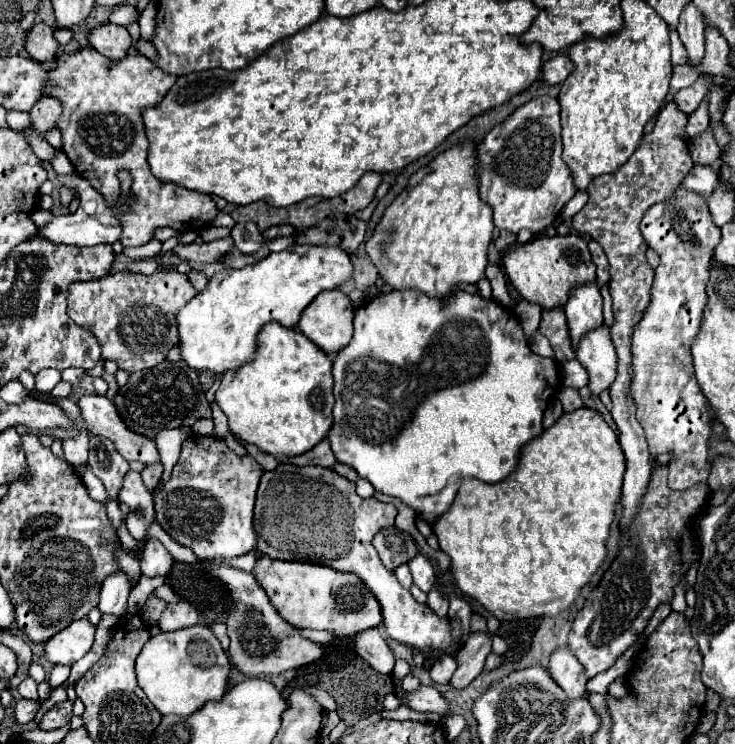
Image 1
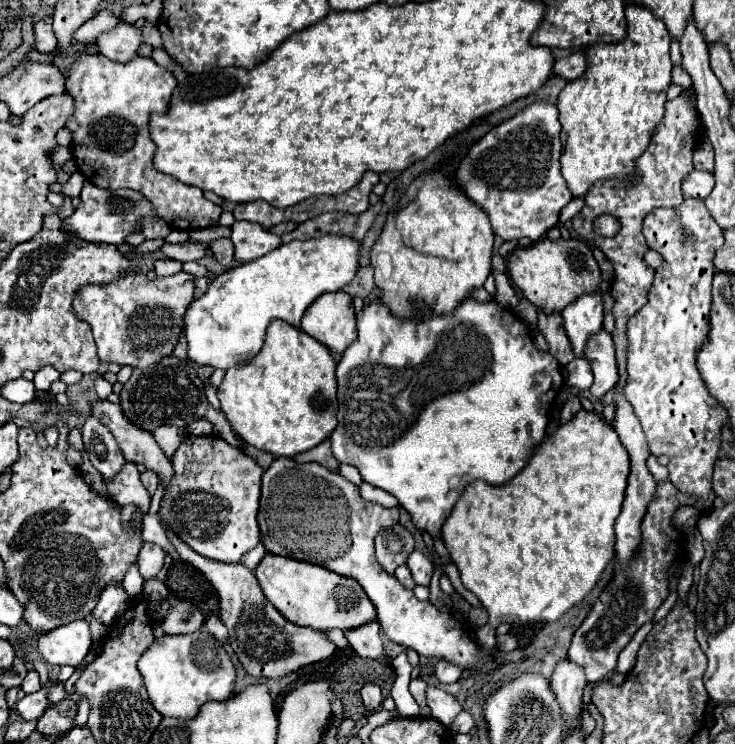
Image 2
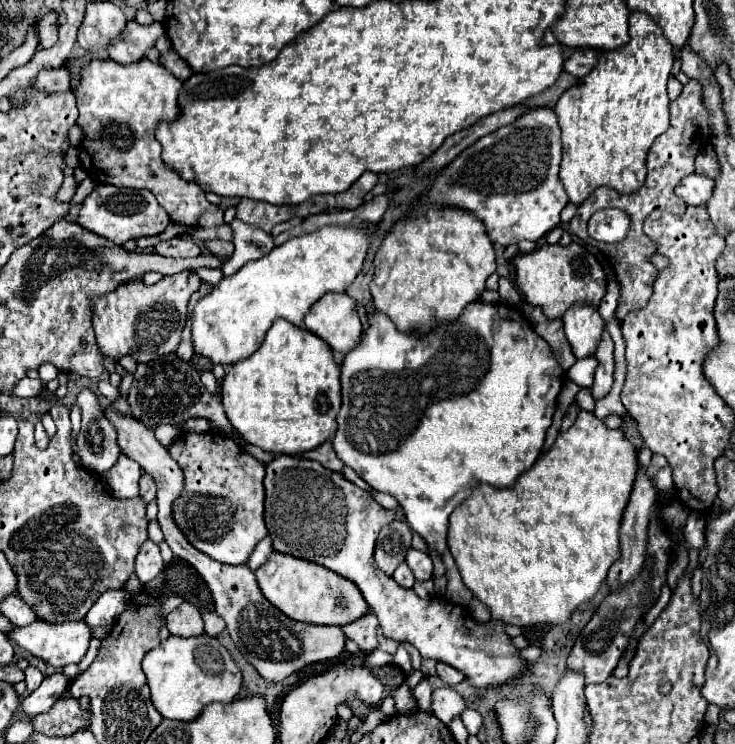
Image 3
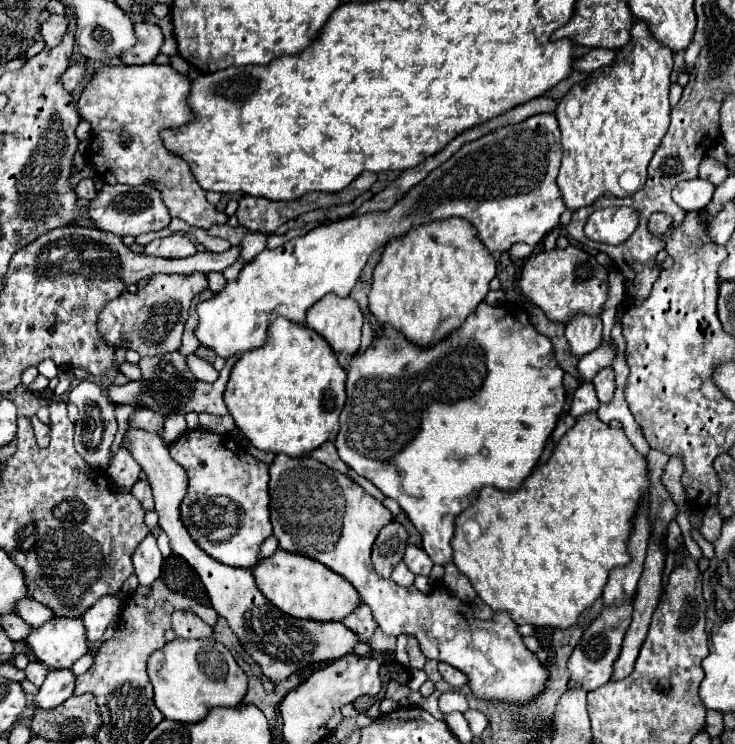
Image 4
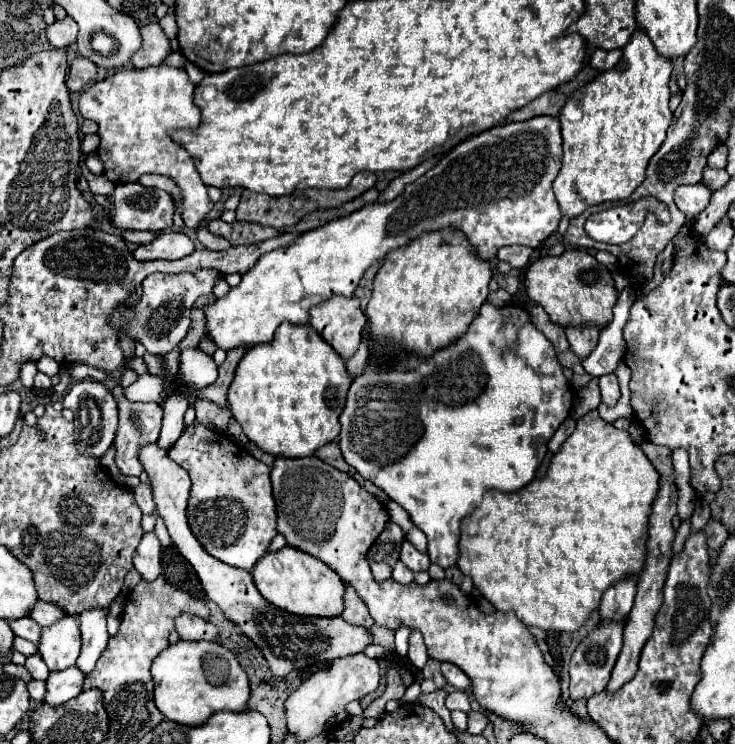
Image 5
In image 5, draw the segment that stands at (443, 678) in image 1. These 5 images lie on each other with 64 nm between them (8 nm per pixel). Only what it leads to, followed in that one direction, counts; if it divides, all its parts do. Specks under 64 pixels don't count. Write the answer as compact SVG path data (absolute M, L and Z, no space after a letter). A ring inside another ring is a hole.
M442 662L440 670L442 670L442 676L444 676L456 690L468 690L470 678L468 678L458 666L454 666L454 664L450 664L450 662Z

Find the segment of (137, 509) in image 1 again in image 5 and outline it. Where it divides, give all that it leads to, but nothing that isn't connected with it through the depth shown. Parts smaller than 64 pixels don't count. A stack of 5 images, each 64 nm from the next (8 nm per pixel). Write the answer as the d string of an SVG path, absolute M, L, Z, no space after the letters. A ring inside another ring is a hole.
M114 388L114 398L118 402L120 426L116 432L116 466L124 476L140 476L142 464L138 460L138 450L158 438L162 428L162 408L156 402L134 404L122 396L122 388Z

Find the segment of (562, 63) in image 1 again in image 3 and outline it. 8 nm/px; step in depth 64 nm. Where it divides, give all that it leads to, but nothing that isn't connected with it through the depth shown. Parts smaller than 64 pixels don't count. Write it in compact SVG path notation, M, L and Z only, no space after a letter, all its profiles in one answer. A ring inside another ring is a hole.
M578 50L574 52L568 60L564 60L564 72L582 78L590 72L590 68L594 68L596 60L598 60L600 50Z

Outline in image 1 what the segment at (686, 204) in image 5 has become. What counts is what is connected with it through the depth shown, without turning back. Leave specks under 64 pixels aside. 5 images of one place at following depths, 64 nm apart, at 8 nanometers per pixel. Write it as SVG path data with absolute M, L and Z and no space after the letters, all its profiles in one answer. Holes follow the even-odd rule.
M692 166L682 184L702 196L710 196L710 192L714 192L714 188L718 186L718 174L712 166Z

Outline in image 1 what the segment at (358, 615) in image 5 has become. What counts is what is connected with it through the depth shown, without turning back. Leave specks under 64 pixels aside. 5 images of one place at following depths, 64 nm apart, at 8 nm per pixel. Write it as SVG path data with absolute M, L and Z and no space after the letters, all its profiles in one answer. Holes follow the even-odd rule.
M378 628L364 630L356 634L356 652L362 656L376 672L380 674L390 674L394 668L394 656L392 650L388 648L386 640L380 636Z

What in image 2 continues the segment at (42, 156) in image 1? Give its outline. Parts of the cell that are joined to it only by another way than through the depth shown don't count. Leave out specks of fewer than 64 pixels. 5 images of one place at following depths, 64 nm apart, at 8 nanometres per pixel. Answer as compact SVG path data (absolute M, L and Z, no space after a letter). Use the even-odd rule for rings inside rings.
M54 148L54 150L50 152L50 160L52 160L52 164L56 164L56 166L60 166L60 164L72 160L70 148Z

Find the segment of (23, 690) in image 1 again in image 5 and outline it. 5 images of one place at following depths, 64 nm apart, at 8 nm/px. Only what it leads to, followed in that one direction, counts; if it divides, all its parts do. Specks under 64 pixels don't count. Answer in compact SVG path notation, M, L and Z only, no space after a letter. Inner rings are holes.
M40 654L30 656L30 658L26 660L26 670L30 672L30 676L32 676L34 680L46 680L48 674L50 674L50 670L48 670L48 666L44 664L44 660L40 658Z

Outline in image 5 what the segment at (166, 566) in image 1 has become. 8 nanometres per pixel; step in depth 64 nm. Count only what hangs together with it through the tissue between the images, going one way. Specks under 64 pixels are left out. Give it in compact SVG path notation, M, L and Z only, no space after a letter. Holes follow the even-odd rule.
M154 532L142 536L134 552L134 568L140 572L142 580L156 580L160 576L160 542Z

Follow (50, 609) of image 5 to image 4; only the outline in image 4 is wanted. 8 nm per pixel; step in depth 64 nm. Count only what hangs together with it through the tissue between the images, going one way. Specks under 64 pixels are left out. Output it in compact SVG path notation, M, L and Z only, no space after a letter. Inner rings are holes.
M26 598L26 600L22 600L22 604L18 604L18 614L16 616L20 616L30 626L40 626L40 624L54 618L50 608L46 608L44 604L40 604L32 598Z

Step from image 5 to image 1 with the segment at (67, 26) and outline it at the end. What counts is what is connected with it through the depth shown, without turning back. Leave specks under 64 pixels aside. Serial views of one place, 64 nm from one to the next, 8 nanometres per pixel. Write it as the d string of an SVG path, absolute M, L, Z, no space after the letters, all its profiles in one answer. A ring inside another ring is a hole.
M34 24L28 32L26 32L26 40L24 40L24 48L28 52L28 56L34 62L50 62L56 56L58 50L58 42L52 36L52 28L46 24Z

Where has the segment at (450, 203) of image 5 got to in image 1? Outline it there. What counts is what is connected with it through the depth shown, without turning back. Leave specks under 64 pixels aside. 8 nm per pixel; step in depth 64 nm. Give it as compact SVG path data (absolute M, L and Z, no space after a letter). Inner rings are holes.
M540 96L524 106L520 106L510 118L496 124L488 136L478 146L478 180L480 196L494 208L494 226L498 230L518 230L528 228L540 234L544 228L554 224L564 204L576 194L574 180L570 178L570 168L562 160L562 136L560 136L560 104L552 96ZM296 244L294 252L272 252L266 260L246 266L242 270L224 268L216 272L206 288L198 292L184 308L178 310L178 348L180 358L188 368L206 370L216 376L226 370L236 370L246 362L254 360L256 354L256 336L260 328L268 322L284 324L286 328L296 328L302 310L324 290L334 290L352 276L350 256L334 246L306 246Z

